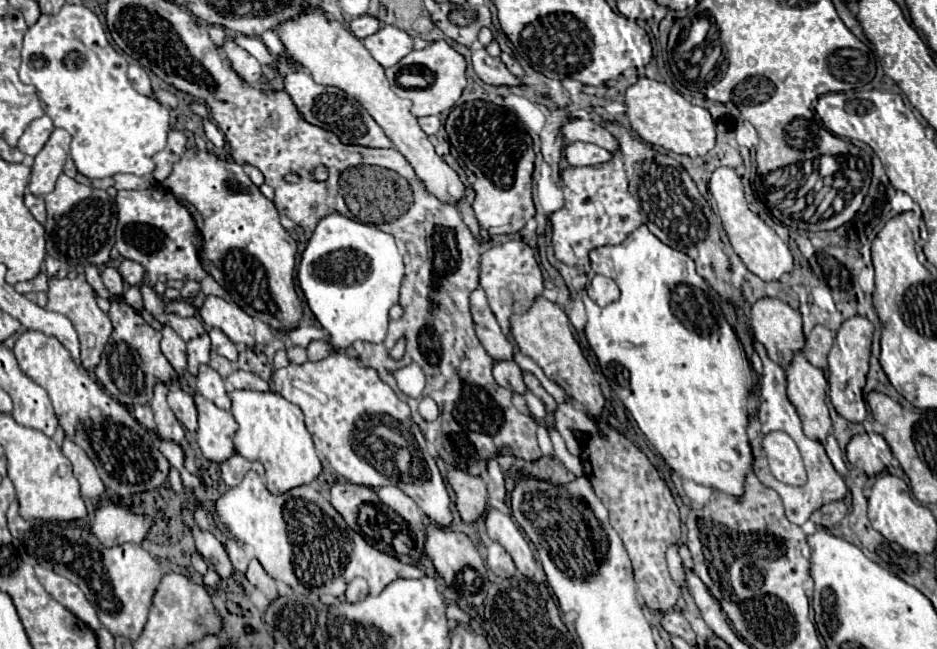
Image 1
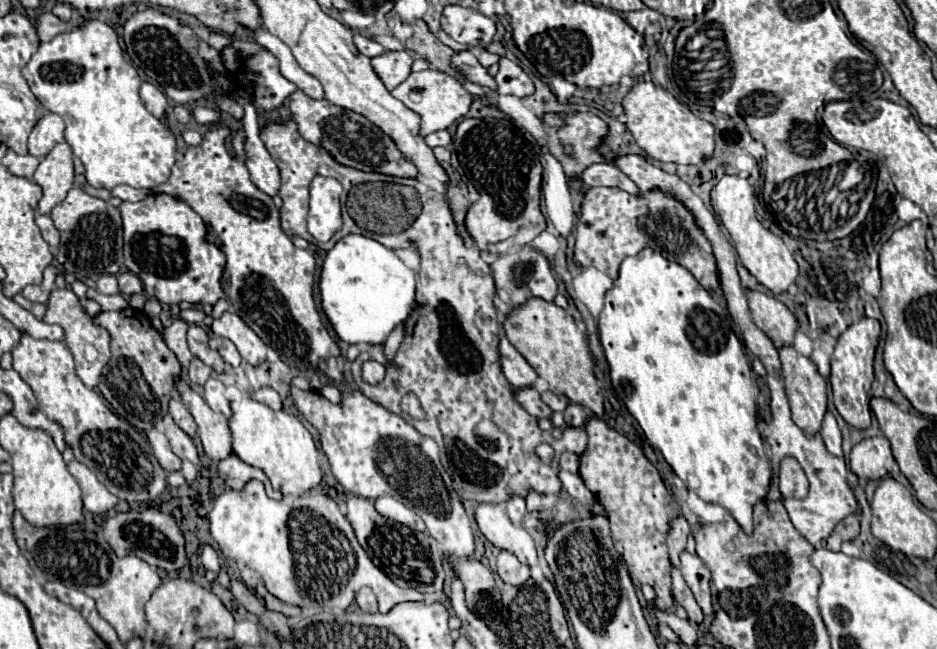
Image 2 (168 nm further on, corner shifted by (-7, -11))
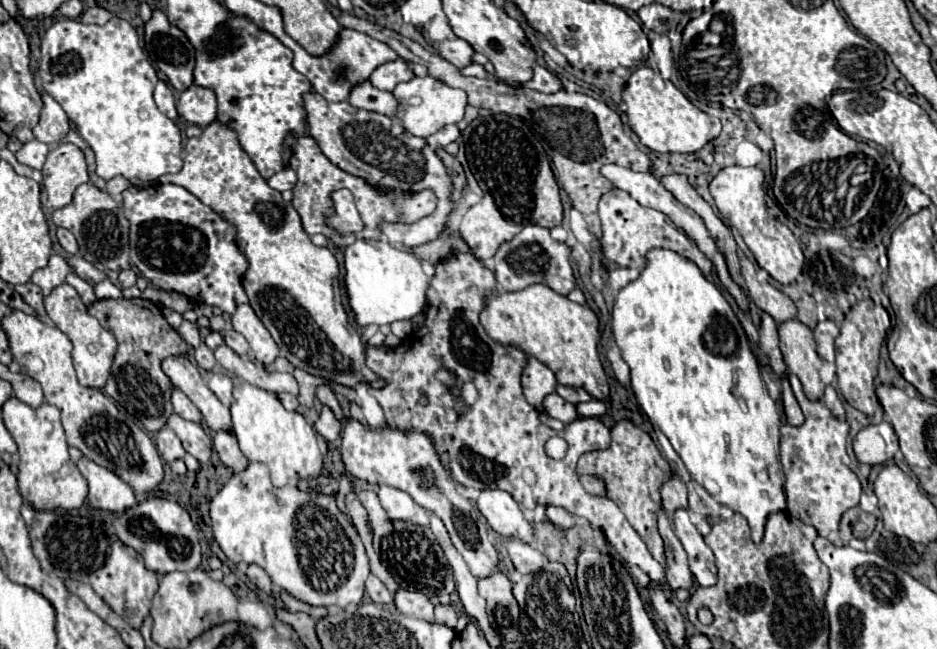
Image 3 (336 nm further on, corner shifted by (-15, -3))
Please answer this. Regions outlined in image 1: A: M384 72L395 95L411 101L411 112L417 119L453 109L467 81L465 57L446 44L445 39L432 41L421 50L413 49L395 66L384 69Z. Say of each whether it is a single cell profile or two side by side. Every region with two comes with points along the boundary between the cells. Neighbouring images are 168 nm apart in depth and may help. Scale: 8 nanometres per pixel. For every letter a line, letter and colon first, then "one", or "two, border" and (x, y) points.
A: one

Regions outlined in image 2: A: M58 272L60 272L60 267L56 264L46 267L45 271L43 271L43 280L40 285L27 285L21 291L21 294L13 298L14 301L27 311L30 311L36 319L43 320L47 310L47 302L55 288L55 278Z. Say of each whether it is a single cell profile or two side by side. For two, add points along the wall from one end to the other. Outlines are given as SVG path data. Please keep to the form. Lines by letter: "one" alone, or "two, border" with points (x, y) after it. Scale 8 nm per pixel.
A: two, border (20, 294), (29, 300), (46, 304)

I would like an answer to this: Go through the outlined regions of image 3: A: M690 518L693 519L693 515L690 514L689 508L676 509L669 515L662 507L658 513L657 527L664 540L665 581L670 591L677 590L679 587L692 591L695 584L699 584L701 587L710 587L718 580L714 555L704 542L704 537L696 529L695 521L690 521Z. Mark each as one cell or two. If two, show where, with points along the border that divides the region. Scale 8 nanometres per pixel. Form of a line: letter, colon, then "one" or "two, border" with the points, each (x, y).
A: two, border (670, 515), (672, 530), (686, 554), (688, 568), (695, 583)

